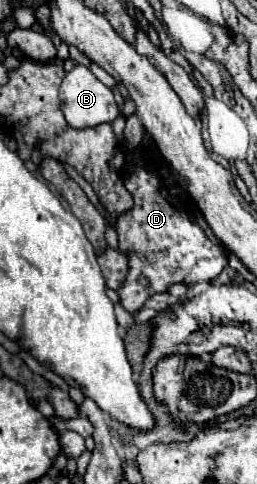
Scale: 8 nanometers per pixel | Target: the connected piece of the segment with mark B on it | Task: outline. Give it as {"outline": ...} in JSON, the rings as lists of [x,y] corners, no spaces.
{"outline":[[[75,65],[73,71],[69,71],[61,83],[61,109],[67,119],[67,123],[75,129],[85,129],[85,127],[95,127],[99,123],[113,123],[119,117],[119,105],[115,103],[113,91],[103,85],[85,65]]]}

